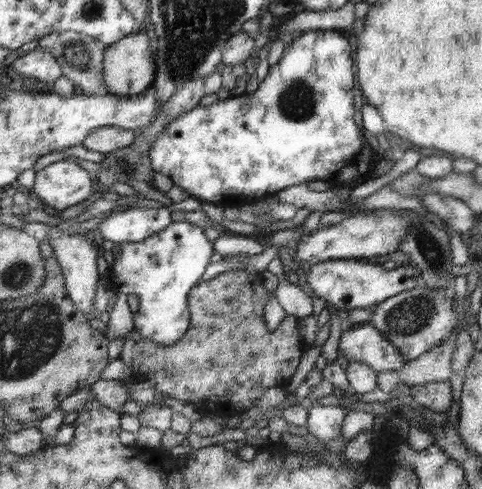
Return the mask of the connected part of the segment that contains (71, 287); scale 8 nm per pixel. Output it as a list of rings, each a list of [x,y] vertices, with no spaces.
[[[50,230],[50,245],[53,248],[54,257],[61,265],[62,273],[65,274],[65,287],[69,291],[69,296],[79,306],[82,313],[88,314],[95,313],[98,316],[98,308],[96,308],[96,301],[94,294],[96,290],[100,290],[98,280],[100,280],[100,272],[96,270],[96,254],[94,248],[86,242],[86,237],[80,235],[69,234],[68,231]]]

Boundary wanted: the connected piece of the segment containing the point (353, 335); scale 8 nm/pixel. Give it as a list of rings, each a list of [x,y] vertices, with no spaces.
[[[370,322],[348,325],[340,338],[339,352],[349,361],[361,360],[370,368],[384,372],[400,370],[410,360],[395,348]]]

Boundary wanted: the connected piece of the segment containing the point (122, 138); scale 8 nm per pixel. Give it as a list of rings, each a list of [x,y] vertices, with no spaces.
[[[106,126],[89,132],[89,135],[82,140],[82,144],[88,150],[108,154],[130,146],[133,140],[134,131],[124,130],[118,126]]]

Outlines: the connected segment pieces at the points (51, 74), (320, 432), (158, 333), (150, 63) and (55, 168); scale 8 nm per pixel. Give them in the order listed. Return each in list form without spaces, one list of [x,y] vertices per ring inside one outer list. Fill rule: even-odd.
[[[40,47],[28,51],[13,62],[13,68],[21,76],[52,84],[62,76],[63,70],[60,70],[60,65],[52,53]]]
[[[315,403],[309,408],[308,430],[318,442],[328,442],[340,437],[340,427],[347,410],[339,406]]]
[[[190,221],[174,222],[169,228],[158,232],[150,239],[138,243],[118,244],[111,251],[114,264],[108,268],[106,276],[111,280],[110,289],[117,294],[136,294],[139,298],[139,308],[134,313],[135,330],[141,333],[145,342],[165,346],[176,345],[189,332],[192,322],[192,313],[189,311],[189,292],[204,274],[214,254],[212,242],[206,238],[204,230]]]
[[[146,29],[107,46],[102,60],[102,77],[108,94],[130,97],[134,94],[141,95],[153,86],[157,76],[157,64],[154,64],[155,52],[150,48],[150,56],[148,56],[148,48],[150,42],[148,42]]]
[[[62,159],[36,172],[32,188],[47,209],[64,211],[92,194],[94,180],[80,164]]]

